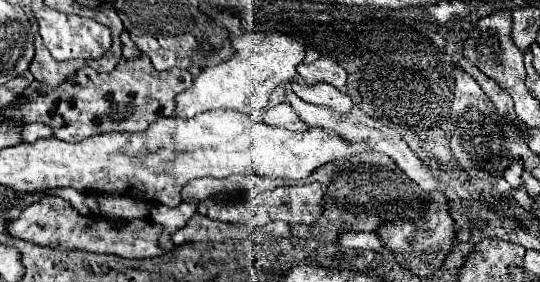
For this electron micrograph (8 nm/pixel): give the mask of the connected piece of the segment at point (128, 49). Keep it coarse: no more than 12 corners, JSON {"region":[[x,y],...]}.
{"region":[[127,32],[121,34],[123,56],[137,58],[139,48],[131,42]]}

